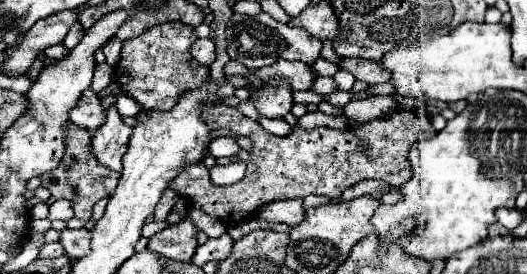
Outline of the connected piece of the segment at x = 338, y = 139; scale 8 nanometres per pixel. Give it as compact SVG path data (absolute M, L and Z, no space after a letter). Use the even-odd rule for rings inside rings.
M205 103L201 107L201 119L211 131L231 129L237 135L245 135L251 139L249 159L245 161L245 177L233 185L213 185L209 179L209 169L203 165L203 161L199 161L185 165L183 171L169 183L169 187L183 199L187 199L191 207L195 205L197 209L221 219L227 225L237 225L243 219L251 219L261 205L271 201L303 199L307 195L325 195L329 199L339 199L347 187L363 179L381 179L389 185L399 187L411 177L407 153L411 143L419 139L419 133L423 129L417 121L417 113L411 109L399 109L389 117L367 121L357 133L337 131L329 127L303 129L295 125L285 137L267 133L257 121L241 115L237 107L227 107L223 103ZM361 139L369 143L369 149L365 153L355 151L355 145Z

